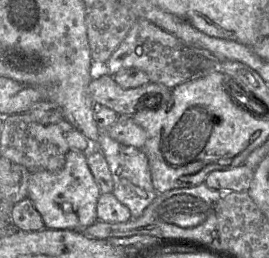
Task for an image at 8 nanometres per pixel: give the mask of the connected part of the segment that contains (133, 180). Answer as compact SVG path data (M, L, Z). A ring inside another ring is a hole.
M105 130L100 131L98 149L104 155L113 179L113 194L120 203L129 208L131 218L140 217L143 211L157 197L153 187L148 158L142 149L123 145L112 139Z

